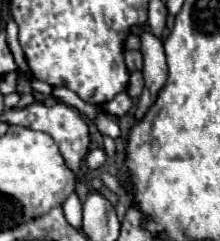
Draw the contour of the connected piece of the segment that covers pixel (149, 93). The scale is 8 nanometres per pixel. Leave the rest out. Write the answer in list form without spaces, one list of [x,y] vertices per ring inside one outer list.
[[[142,23],[140,25],[142,33],[140,33],[140,41],[142,41],[142,47],[140,47],[140,53],[144,57],[144,91],[140,95],[140,105],[138,105],[138,111],[136,111],[136,119],[140,119],[146,109],[154,103],[158,91],[162,89],[162,85],[166,83],[166,55],[164,55],[164,49],[162,49],[162,41],[152,35],[148,23]]]

